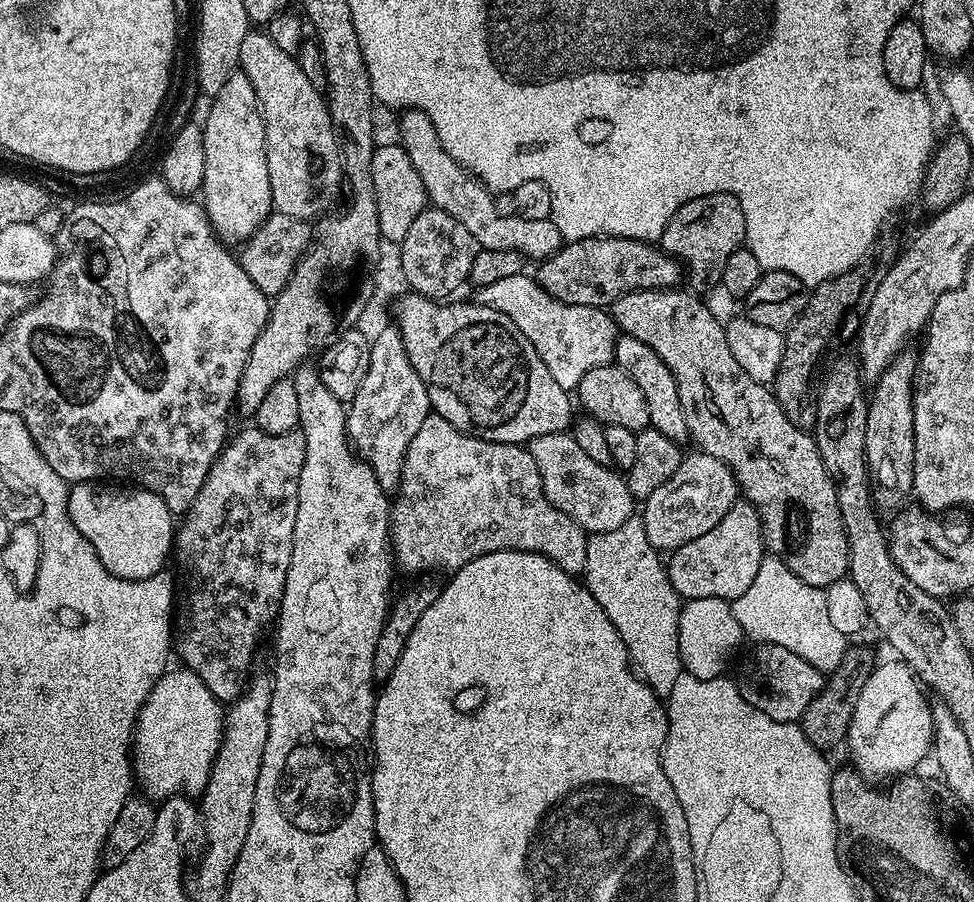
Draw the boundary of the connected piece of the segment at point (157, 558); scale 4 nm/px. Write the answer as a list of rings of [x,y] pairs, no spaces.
[[[76,482],[71,485],[68,494],[68,518],[73,526],[90,542],[96,552],[97,560],[106,566],[107,572],[114,574],[121,582],[127,581],[128,576],[128,543],[132,540],[132,519],[136,516],[136,576],[142,582],[146,578],[157,575],[160,568],[168,560],[168,552],[174,548],[174,513],[168,509],[166,502],[158,498],[148,488],[139,486],[121,486],[116,482]]]

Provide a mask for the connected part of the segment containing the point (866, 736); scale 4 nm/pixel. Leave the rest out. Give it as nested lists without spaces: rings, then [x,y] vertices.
[[[892,658],[889,664],[877,663],[872,673],[866,678],[866,686],[862,686],[862,694],[858,694],[858,706],[854,718],[848,727],[846,749],[852,755],[851,763],[857,772],[865,778],[871,776],[899,777],[908,774],[924,755],[928,756],[933,747],[932,710],[930,700],[924,697],[925,689],[915,672],[899,659]]]

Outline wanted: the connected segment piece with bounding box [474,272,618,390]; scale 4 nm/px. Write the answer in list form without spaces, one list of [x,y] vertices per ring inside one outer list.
[[[524,272],[502,278],[499,282],[490,282],[490,286],[479,289],[475,294],[475,303],[489,304],[519,323],[522,334],[530,338],[534,350],[538,350],[538,358],[546,362],[546,370],[550,370],[558,386],[575,390],[590,370],[613,363],[618,329],[616,321],[605,309],[564,304]]]

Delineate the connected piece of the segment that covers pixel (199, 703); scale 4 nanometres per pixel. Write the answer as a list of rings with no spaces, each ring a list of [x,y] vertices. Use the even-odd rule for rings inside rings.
[[[177,666],[173,672],[165,671],[153,683],[150,694],[144,697],[144,705],[136,713],[136,728],[131,732],[132,770],[146,795],[153,796],[156,802],[163,802],[169,796],[183,794],[196,798],[203,793],[224,737],[225,711],[225,705],[208,689],[206,682],[202,682],[202,678],[198,678],[198,674],[194,674],[189,668]]]

